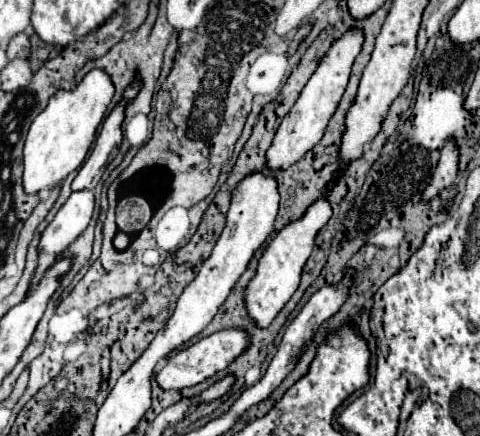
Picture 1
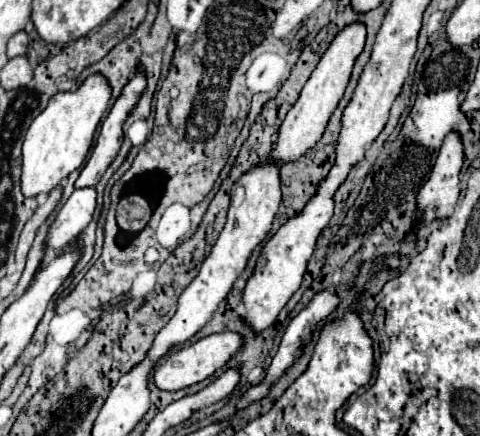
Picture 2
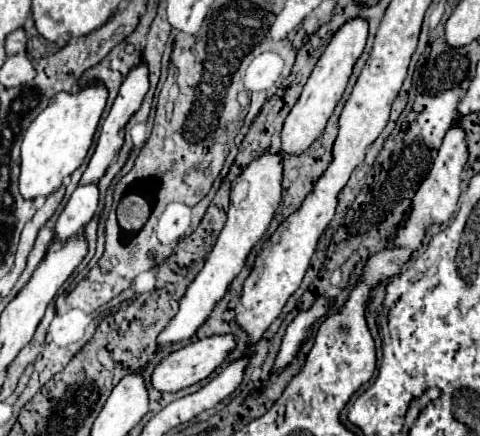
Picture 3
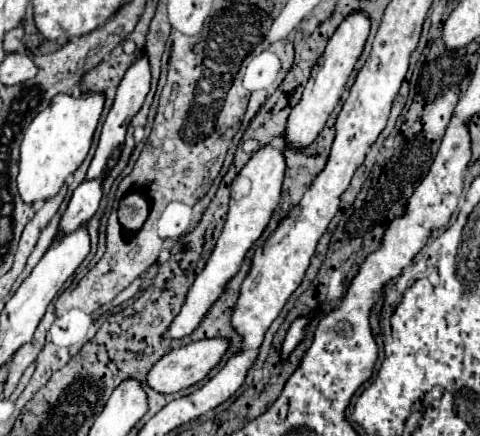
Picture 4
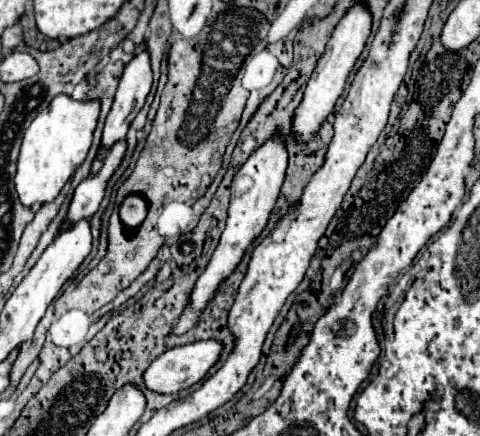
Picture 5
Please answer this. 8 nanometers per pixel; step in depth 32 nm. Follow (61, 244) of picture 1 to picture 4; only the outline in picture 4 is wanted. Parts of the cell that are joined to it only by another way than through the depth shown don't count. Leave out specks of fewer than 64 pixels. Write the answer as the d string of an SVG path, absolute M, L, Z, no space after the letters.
M116 146L116 150L112 152L104 172L100 178L94 178L94 180L84 180L72 194L70 198L70 204L60 220L60 228L58 232L60 234L68 234L68 232L74 232L82 222L88 222L98 206L100 206L100 200L102 200L102 182L104 178L110 174L110 170L114 168L114 160L118 160L122 154L122 146Z

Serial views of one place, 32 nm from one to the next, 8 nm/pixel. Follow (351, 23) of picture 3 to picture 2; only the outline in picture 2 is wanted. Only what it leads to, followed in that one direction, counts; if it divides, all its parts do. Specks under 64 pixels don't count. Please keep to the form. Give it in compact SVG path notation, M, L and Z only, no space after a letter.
M352 22L344 30L338 32L338 36L332 40L328 50L322 54L322 58L320 58L316 70L312 72L312 76L308 78L298 102L290 108L290 112L286 114L286 120L280 126L278 146L270 152L270 156L278 164L300 158L306 150L310 150L322 138L328 120L348 86L352 66L354 66L356 58L360 56L360 52L364 50L364 42L366 42L366 26L362 22Z

